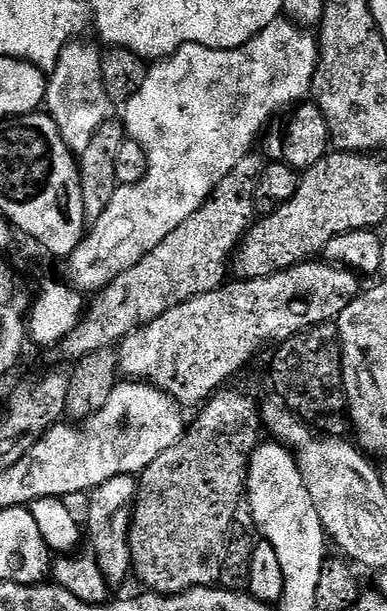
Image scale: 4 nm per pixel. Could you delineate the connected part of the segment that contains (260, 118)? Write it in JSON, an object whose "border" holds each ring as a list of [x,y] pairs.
{"border":[[[289,19],[273,21],[268,27],[264,27],[264,31],[260,31],[260,35],[253,37],[247,45],[241,45],[235,49],[209,49],[203,45],[185,45],[175,51],[171,57],[155,60],[147,68],[144,87],[140,87],[140,91],[136,91],[136,95],[132,95],[132,99],[125,102],[124,105],[124,109],[126,109],[126,117],[124,116],[126,136],[129,140],[140,143],[144,147],[148,159],[144,179],[140,179],[135,185],[118,186],[116,195],[112,195],[112,203],[108,203],[108,208],[104,210],[104,215],[100,215],[100,219],[92,222],[86,236],[76,247],[74,254],[65,262],[67,277],[65,277],[65,280],[83,294],[94,295],[110,285],[112,279],[116,279],[121,273],[128,271],[128,267],[136,267],[136,263],[140,263],[140,259],[144,259],[144,255],[148,255],[148,251],[152,251],[152,247],[164,243],[164,239],[168,239],[168,235],[172,235],[172,231],[176,231],[176,227],[180,227],[180,223],[184,223],[184,219],[196,215],[196,211],[212,195],[212,191],[218,186],[220,179],[224,179],[224,175],[228,175],[228,171],[232,171],[232,167],[236,167],[236,163],[240,163],[240,159],[244,159],[252,152],[255,148],[254,140],[258,136],[260,136],[259,138],[263,136],[262,128],[277,113],[283,112],[282,114],[285,114],[311,96],[317,70],[318,42],[315,34]]]}

